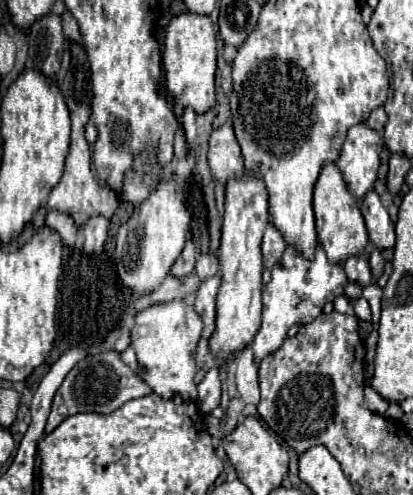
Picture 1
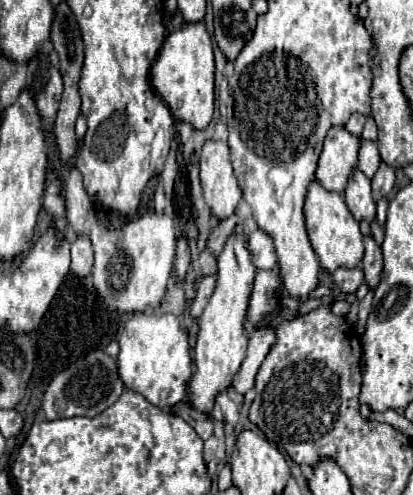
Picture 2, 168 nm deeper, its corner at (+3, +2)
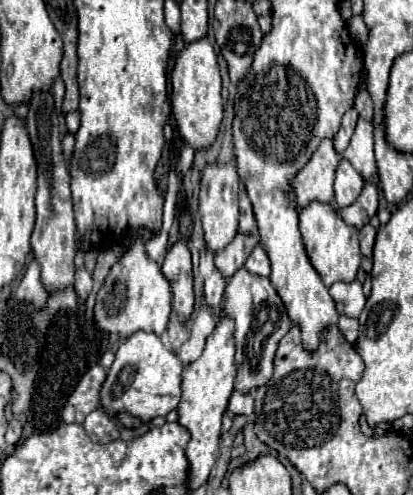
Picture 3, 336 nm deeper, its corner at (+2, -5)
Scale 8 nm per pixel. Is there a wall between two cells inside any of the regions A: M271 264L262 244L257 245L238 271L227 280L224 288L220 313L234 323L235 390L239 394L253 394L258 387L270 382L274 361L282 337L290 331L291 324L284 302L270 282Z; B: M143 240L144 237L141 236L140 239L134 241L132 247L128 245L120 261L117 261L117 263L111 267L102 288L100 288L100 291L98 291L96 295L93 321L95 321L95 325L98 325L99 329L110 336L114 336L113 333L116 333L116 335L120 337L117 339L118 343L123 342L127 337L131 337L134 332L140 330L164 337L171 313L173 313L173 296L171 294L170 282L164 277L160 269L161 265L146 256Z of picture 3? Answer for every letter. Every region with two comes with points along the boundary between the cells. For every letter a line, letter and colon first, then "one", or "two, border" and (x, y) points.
A: two, border (242, 266), (250, 272), (259, 274), (262, 277), (268, 277)
B: one

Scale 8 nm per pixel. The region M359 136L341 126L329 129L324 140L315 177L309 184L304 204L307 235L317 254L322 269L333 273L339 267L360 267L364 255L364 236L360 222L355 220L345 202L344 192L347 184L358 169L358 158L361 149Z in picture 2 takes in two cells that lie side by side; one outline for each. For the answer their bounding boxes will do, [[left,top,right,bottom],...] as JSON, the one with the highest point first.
[[314,126,361,194],[304,179,364,273]]

